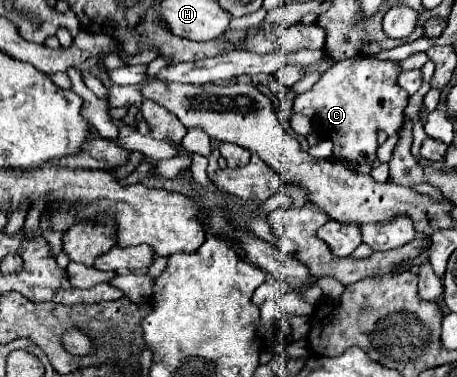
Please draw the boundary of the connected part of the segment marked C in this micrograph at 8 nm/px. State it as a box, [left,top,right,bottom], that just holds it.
[292,56,408,164]

